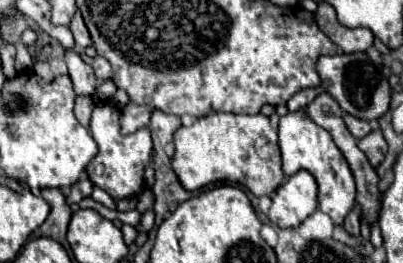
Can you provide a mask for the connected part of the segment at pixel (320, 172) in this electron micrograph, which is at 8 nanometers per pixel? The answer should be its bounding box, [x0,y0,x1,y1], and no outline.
[279,111,355,227]

